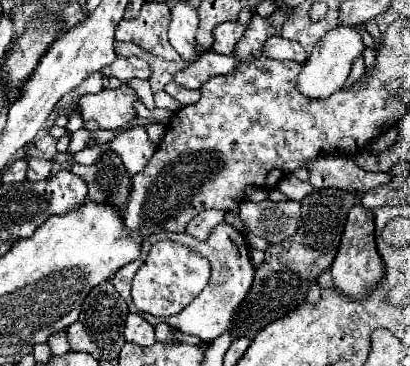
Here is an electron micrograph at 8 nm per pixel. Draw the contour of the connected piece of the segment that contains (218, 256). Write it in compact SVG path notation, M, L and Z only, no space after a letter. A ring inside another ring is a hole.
M221 222L219 226L215 226L215 230L211 230L209 238L203 240L203 242L195 240L195 238L189 236L187 232L173 232L173 234L171 234L171 232L159 232L159 234L153 234L153 236L149 236L149 238L143 240L141 256L139 256L135 262L119 268L111 282L113 282L115 290L125 298L125 302L127 302L127 306L129 306L129 312L143 316L143 318L145 318L147 322L151 322L151 324L167 322L167 324L175 326L177 330L181 330L181 332L185 332L185 334L193 334L193 336L201 338L203 342L211 342L211 340L215 340L217 336L221 336L221 334L229 328L235 310L241 306L241 302L243 302L243 298L247 296L247 292L249 292L249 288L251 288L251 282L253 282L253 272L255 272L255 268L253 268L253 264L251 264L251 260L249 260L249 246L247 246L247 242L241 240L241 238L245 238L245 236L243 236L241 232L237 232L233 226L229 226L227 222ZM167 239L173 239L175 242L181 242L181 244L197 250L201 256L205 256L205 258L211 262L213 270L211 270L211 280L209 280L209 284L203 288L203 292L201 292L183 312L179 312L179 314L175 314L175 316L167 316L167 318L155 318L155 316L151 316L151 314L143 314L139 308L135 308L135 304L131 302L129 290L131 290L131 280L133 280L135 272L141 268L141 264L145 262L149 248L155 244L155 240Z

